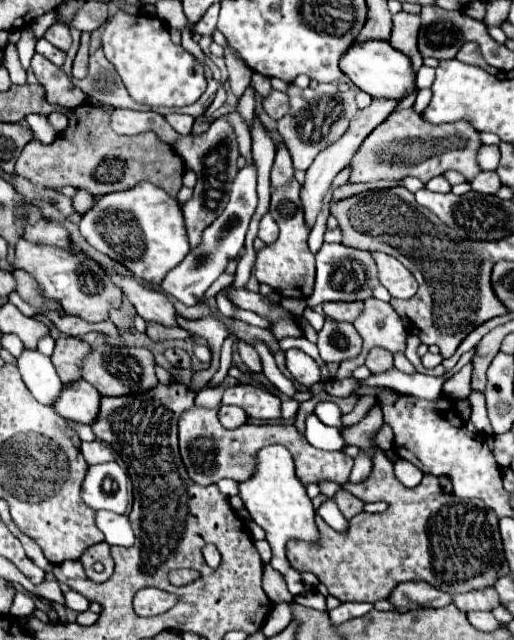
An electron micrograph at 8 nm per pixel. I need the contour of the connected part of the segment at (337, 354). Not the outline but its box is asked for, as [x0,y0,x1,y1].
[316,320,362,364]

